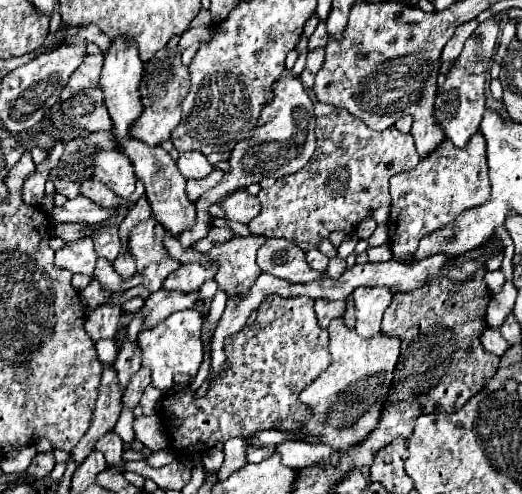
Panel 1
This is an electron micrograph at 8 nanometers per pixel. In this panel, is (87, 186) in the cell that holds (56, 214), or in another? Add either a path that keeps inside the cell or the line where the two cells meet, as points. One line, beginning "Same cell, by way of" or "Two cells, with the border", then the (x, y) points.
Two cells, with the border (81, 194), (84, 197), (90, 199), (90, 201), (93, 201), (96, 205), (99, 205), (100, 207), (116, 210)

